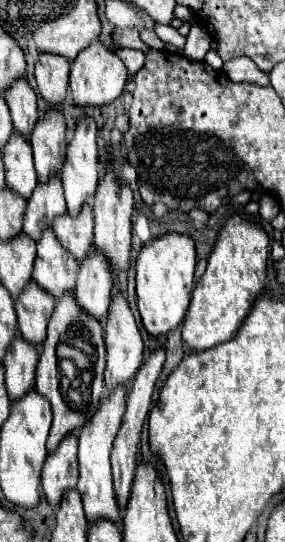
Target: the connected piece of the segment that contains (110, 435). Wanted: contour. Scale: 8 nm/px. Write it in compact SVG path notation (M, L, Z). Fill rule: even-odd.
M117 388L109 398L103 398L97 414L79 432L77 492L81 494L85 516L87 516L89 524L93 524L97 520L123 522L119 516L119 510L117 510L117 502L115 502L115 494L113 494L113 476L111 476L111 448L113 448L115 436L119 432L119 422L123 422L123 412L125 412L125 392L123 392L123 388Z

